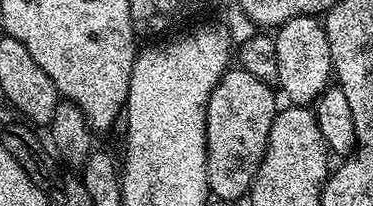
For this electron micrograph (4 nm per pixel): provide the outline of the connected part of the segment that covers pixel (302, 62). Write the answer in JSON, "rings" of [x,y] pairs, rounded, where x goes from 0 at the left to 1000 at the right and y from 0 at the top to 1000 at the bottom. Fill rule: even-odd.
{"rings":[[[853,78],[788,83],[764,117],[745,126],[735,165],[737,223],[743,228],[743,432],[751,456],[772,471],[780,510],[831,515],[853,490],[855,471],[874,447],[893,393],[887,325],[887,252],[882,248],[882,189]]]}

